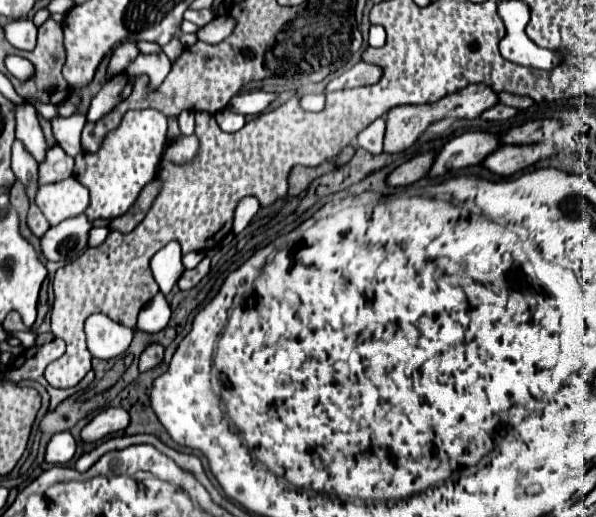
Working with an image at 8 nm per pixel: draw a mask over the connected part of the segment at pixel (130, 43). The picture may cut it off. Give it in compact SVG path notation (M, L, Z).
M125 40L125 42L121 42L119 46L115 46L115 48L113 48L113 54L111 54L107 78L113 78L113 76L125 72L127 64L129 64L137 54L139 54L139 48L137 48L137 42L135 42L135 40Z

